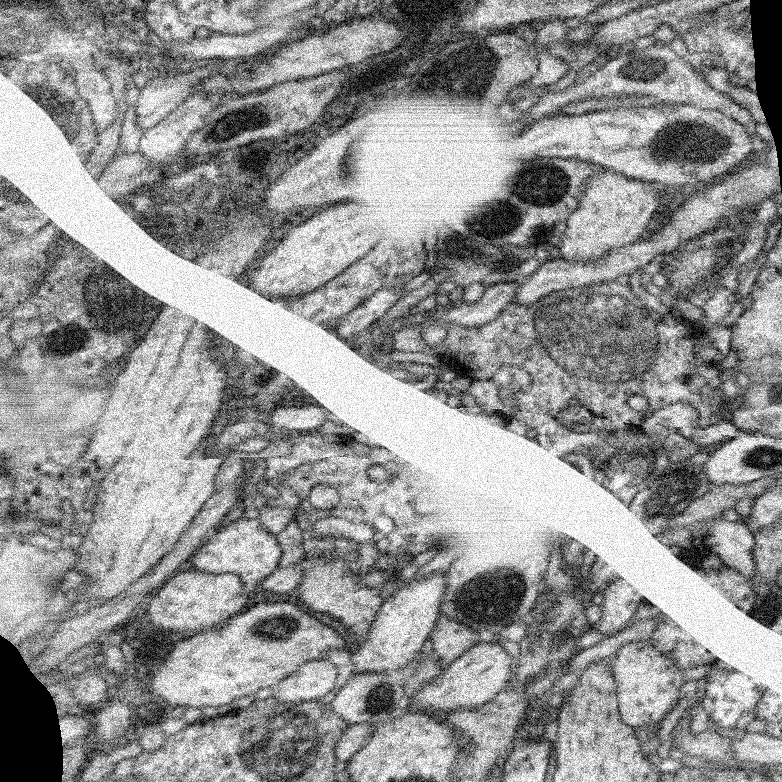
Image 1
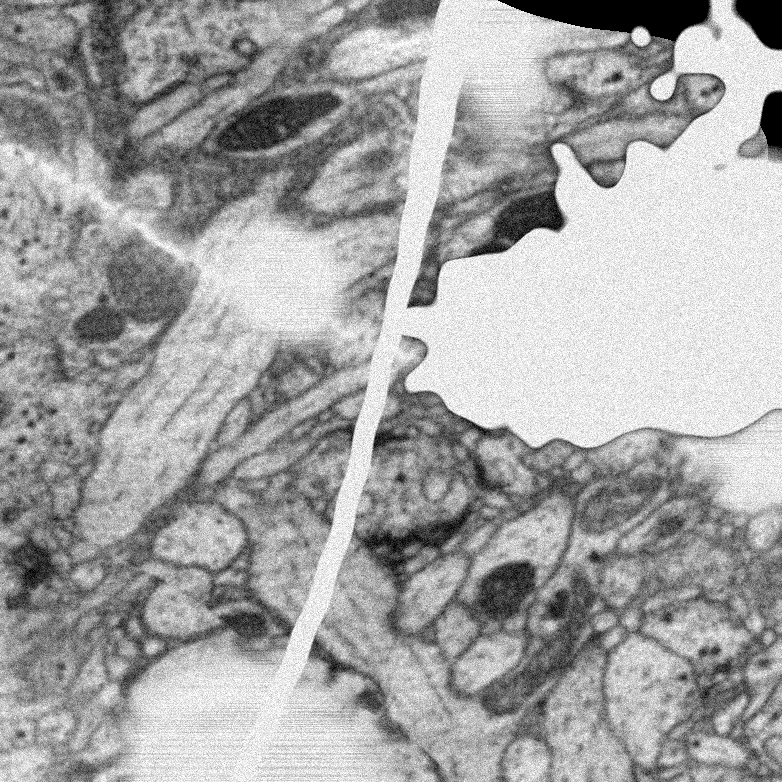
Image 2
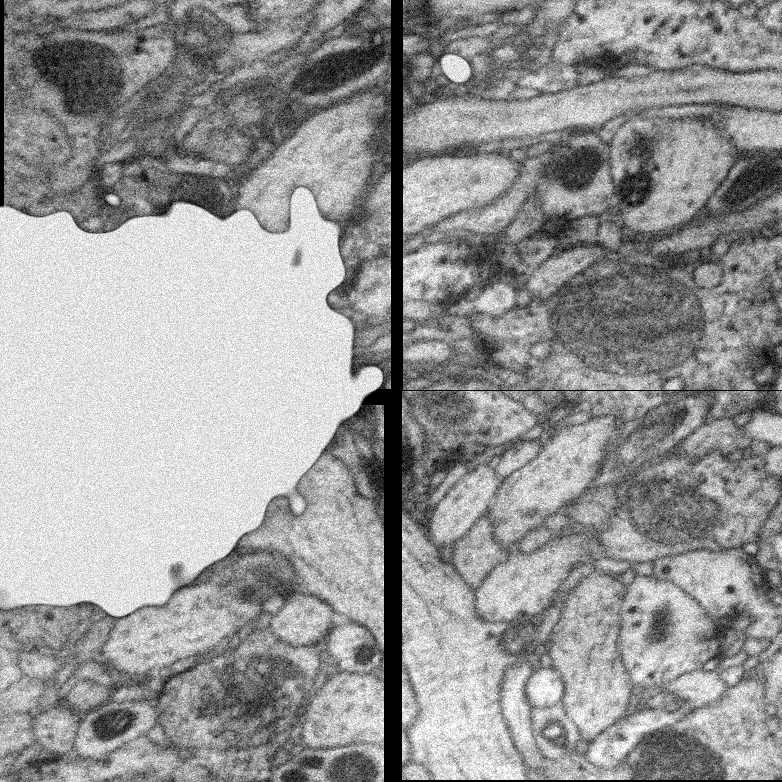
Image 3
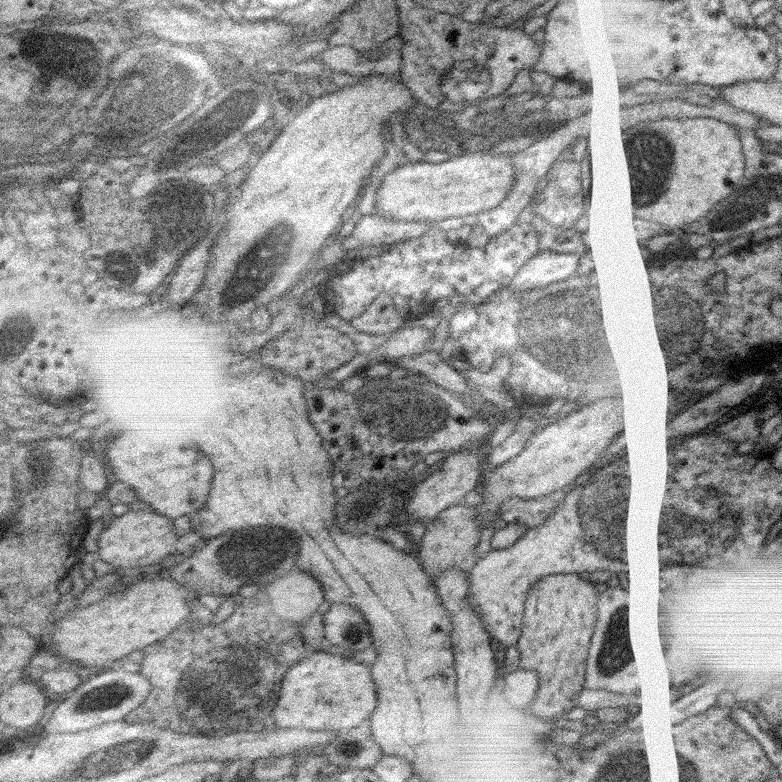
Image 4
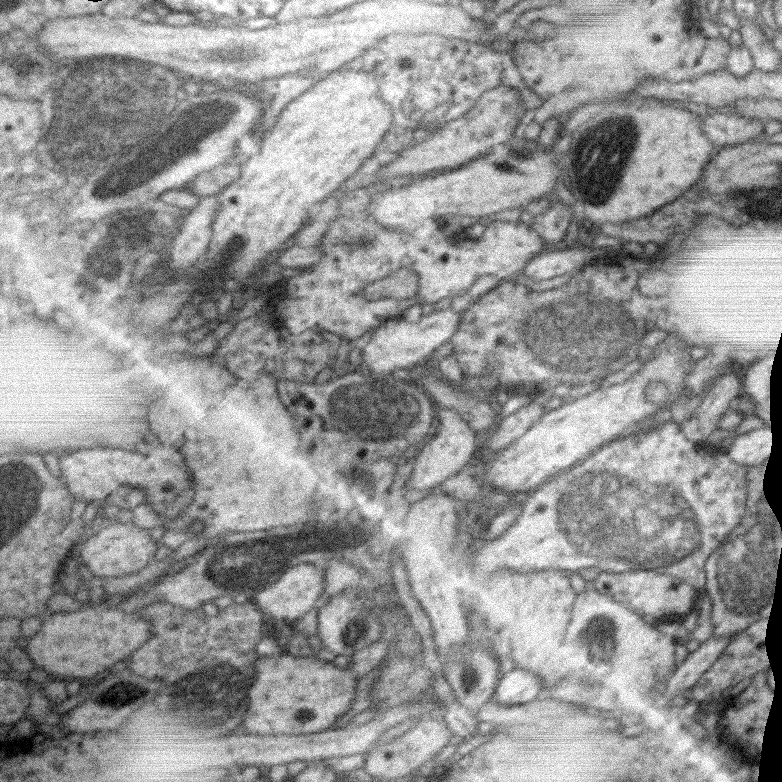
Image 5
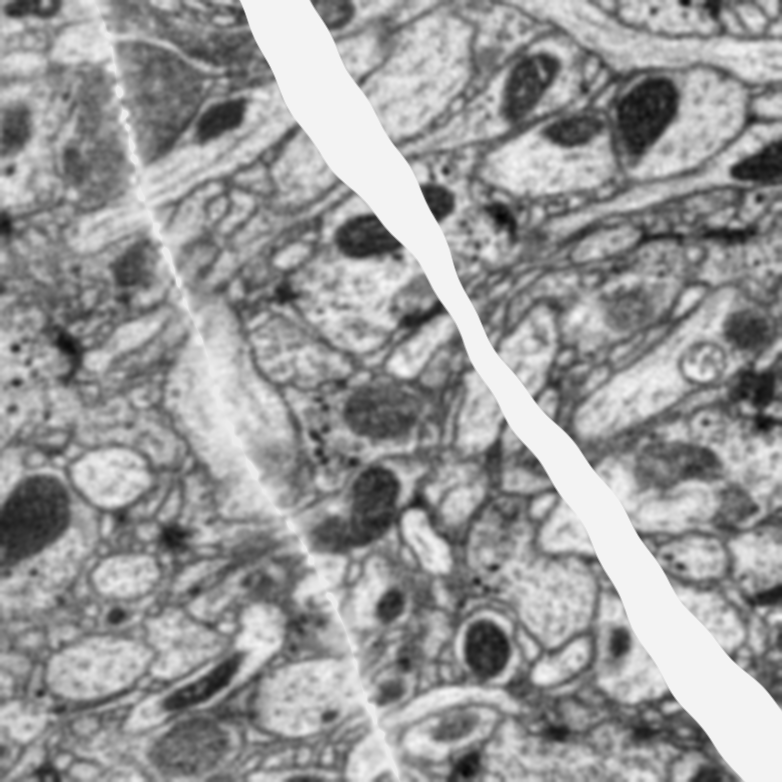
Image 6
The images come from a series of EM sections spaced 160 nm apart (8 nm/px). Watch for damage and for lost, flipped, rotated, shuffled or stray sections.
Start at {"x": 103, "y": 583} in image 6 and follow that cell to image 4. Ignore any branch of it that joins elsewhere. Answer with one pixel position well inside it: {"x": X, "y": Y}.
{"x": 137, "y": 539}

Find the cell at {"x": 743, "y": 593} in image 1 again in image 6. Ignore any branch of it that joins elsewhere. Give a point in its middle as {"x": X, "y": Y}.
{"x": 697, "y": 557}

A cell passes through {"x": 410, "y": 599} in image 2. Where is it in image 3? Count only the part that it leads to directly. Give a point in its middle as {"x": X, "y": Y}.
{"x": 457, "y": 513}

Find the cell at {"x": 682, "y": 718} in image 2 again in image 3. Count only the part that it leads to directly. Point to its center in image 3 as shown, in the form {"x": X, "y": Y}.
{"x": 665, "y": 634}

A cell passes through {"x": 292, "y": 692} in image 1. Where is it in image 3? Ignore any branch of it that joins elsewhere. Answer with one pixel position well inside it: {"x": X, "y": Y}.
{"x": 304, "y": 620}

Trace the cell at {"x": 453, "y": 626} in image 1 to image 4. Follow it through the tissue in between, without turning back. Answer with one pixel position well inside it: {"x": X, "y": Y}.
{"x": 452, "y": 543}

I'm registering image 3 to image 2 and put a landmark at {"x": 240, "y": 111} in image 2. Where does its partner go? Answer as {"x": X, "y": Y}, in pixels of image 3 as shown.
{"x": 296, "y": 63}

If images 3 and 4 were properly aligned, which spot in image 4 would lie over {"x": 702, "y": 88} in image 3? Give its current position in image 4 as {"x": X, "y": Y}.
{"x": 704, "y": 98}

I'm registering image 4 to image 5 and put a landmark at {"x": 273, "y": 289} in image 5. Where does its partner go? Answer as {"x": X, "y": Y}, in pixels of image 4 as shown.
{"x": 316, "y": 273}

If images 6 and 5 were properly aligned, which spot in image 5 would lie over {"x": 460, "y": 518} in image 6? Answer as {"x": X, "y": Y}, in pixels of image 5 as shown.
{"x": 436, "y": 518}

